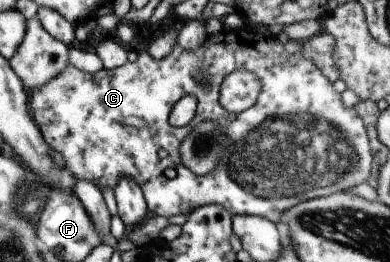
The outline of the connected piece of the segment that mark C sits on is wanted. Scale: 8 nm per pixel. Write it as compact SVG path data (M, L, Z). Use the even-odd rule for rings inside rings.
M224 27L224 29L216 35L208 36L208 39L195 52L184 50L183 47L176 43L172 51L162 60L154 60L147 52L138 53L138 60L128 62L126 65L116 69L104 68L98 73L88 73L78 69L75 65L68 66L60 75L57 75L54 80L50 80L46 85L34 88L30 92L30 106L32 107L33 116L40 123L41 130L45 138L54 150L61 153L63 159L69 166L70 171L78 180L86 180L95 183L100 189L111 187L116 191L124 177L132 178L143 189L147 204L150 211L157 215L171 218L184 214L191 214L199 207L211 204L222 204L234 216L237 215L255 215L268 218L274 222L278 215L282 215L287 209L290 209L294 204L304 200L318 199L328 194L336 192L344 192L353 185L366 182L371 168L371 149L367 138L365 127L362 120L358 117L352 108L346 109L340 101L340 96L332 89L332 84L320 73L317 67L311 60L307 60L304 53L301 51L301 41L288 40L286 43L280 43L275 36L262 36L254 29L249 28L232 29ZM239 69L247 69L254 72L260 80L260 91L255 99L255 104L246 111L234 113L228 111L221 103L221 87L224 78L230 75L233 71ZM203 72L205 74L205 82L200 83L197 80L197 74ZM192 94L198 98L196 115L193 120L185 126L176 127L170 123L170 118L173 113L174 106L185 95ZM206 120L217 121L221 123L221 128L229 135L232 143L236 143L235 148L228 157L221 158L221 162L217 168L208 175L199 176L194 173L182 160L180 149L182 143L192 130Z

